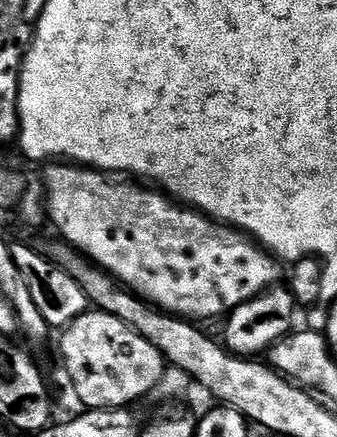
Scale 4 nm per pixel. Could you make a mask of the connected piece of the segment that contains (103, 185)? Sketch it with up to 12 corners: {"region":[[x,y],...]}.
{"region":[[56,162],[46,216],[185,320],[277,283],[250,236],[160,190]]}

